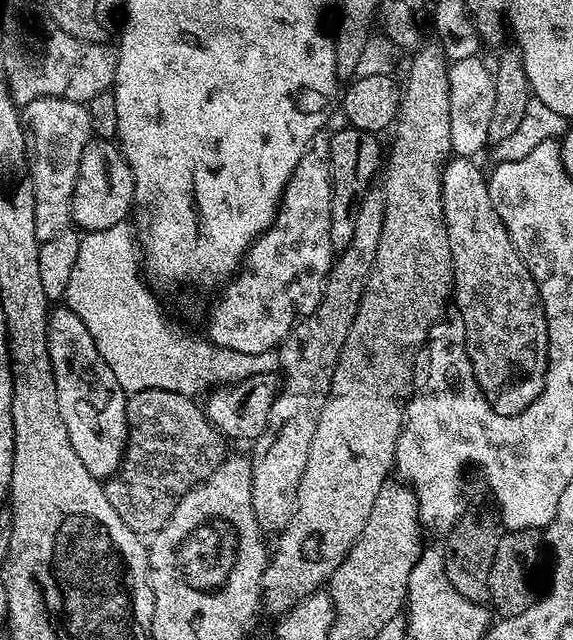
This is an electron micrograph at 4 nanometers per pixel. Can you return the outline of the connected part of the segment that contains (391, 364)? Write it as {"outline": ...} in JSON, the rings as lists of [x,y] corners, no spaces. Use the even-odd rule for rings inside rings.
{"outline":[[[434,39],[424,40],[412,57],[415,58],[407,69],[407,85],[405,81],[399,99],[399,116],[393,126],[395,138],[391,141],[391,153],[389,149],[385,157],[381,192],[385,223],[381,223],[377,259],[371,268],[369,283],[361,295],[353,327],[349,327],[349,335],[341,347],[329,399],[321,411],[321,419],[317,419],[317,435],[313,435],[313,444],[309,447],[309,463],[305,463],[305,475],[301,475],[297,517],[300,522],[311,521],[311,525],[303,525],[300,529],[288,527],[278,534],[279,546],[276,549],[274,546],[267,569],[263,572],[261,601],[265,609],[276,615],[290,612],[306,597],[320,592],[346,559],[355,540],[365,531],[369,511],[373,511],[373,503],[381,487],[388,484],[390,477],[387,476],[393,473],[397,439],[403,430],[405,410],[416,384],[415,356],[426,343],[431,328],[442,319],[447,301],[449,305],[453,297],[453,255],[449,251],[449,235],[441,203],[443,168],[453,153],[449,62],[443,55],[443,48]]]}

